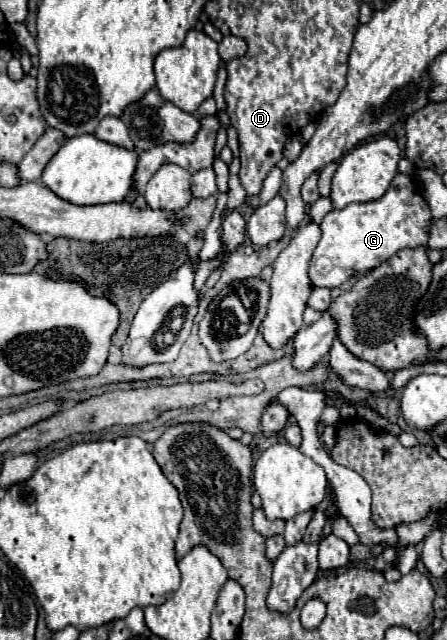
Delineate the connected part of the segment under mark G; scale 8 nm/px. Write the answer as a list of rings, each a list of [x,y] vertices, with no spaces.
[[[397,174],[385,196],[375,202],[349,204],[343,210],[331,210],[321,222],[321,240],[309,264],[313,286],[341,286],[351,276],[377,268],[401,248],[427,246],[429,222],[429,208],[419,194],[417,180],[409,174]]]

